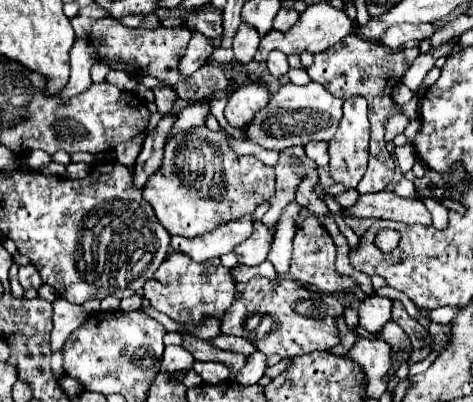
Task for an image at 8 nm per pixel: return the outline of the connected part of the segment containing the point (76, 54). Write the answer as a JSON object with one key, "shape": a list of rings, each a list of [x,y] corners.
{"shape":[[[80,38],[74,42],[72,50],[70,50],[70,80],[64,86],[64,90],[60,92],[60,96],[64,100],[70,100],[72,96],[80,94],[82,90],[86,90],[92,80],[90,80],[90,68],[92,64],[98,60],[98,54],[94,52],[94,46],[90,44],[88,38]]]}

